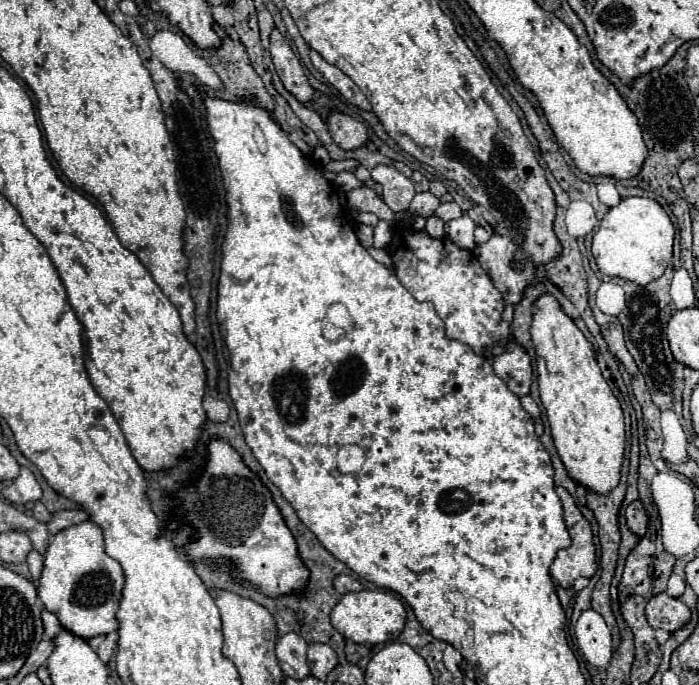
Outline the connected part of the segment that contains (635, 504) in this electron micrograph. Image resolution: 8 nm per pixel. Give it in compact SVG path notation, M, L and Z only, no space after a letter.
M632 501L628 507L626 507L626 523L628 523L628 529L642 537L646 533L646 525L648 525L648 517L646 517L646 509L642 507L640 501Z

